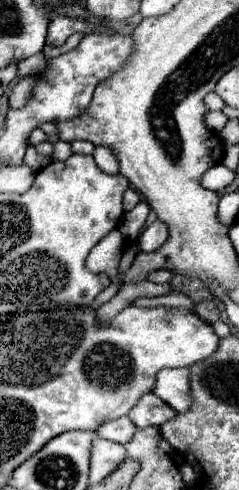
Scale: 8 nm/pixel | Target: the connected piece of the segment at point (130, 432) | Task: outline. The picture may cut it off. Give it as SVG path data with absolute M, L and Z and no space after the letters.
M118 418L114 422L108 422L108 424L102 424L100 430L96 430L96 434L100 438L108 438L112 442L120 442L120 444L126 444L128 440L132 440L132 436L136 434L136 426L132 424L130 418Z

